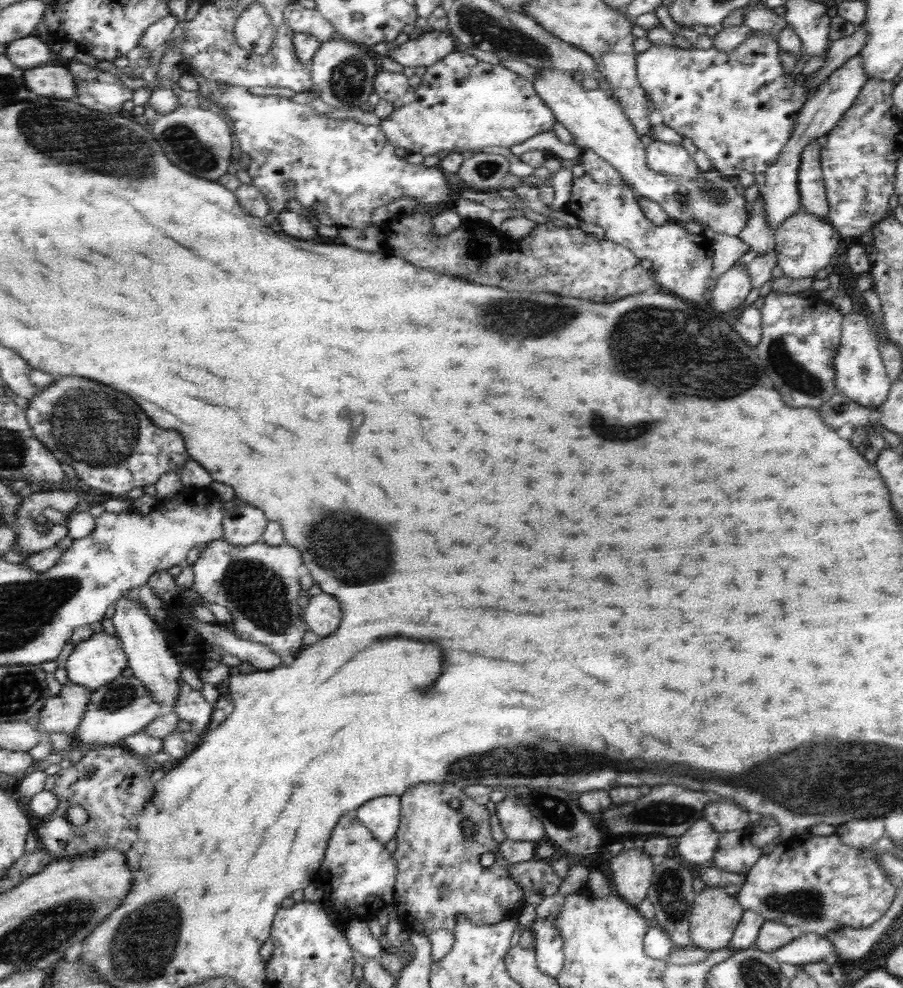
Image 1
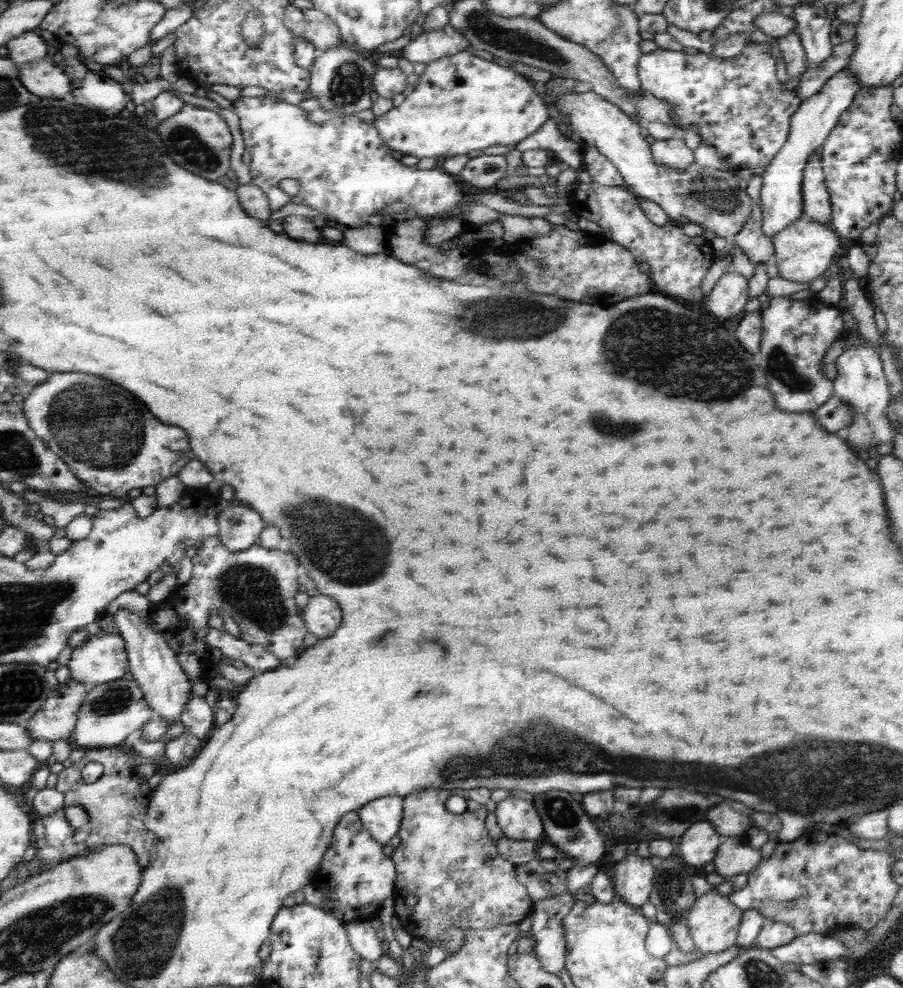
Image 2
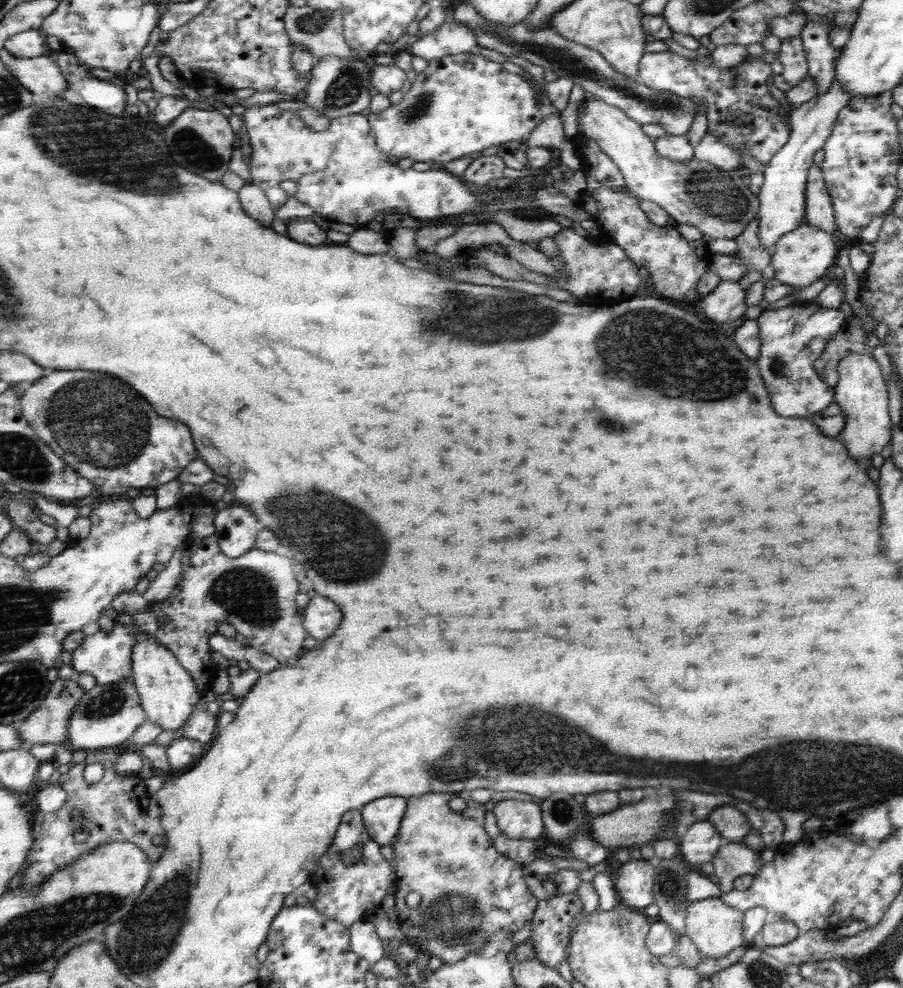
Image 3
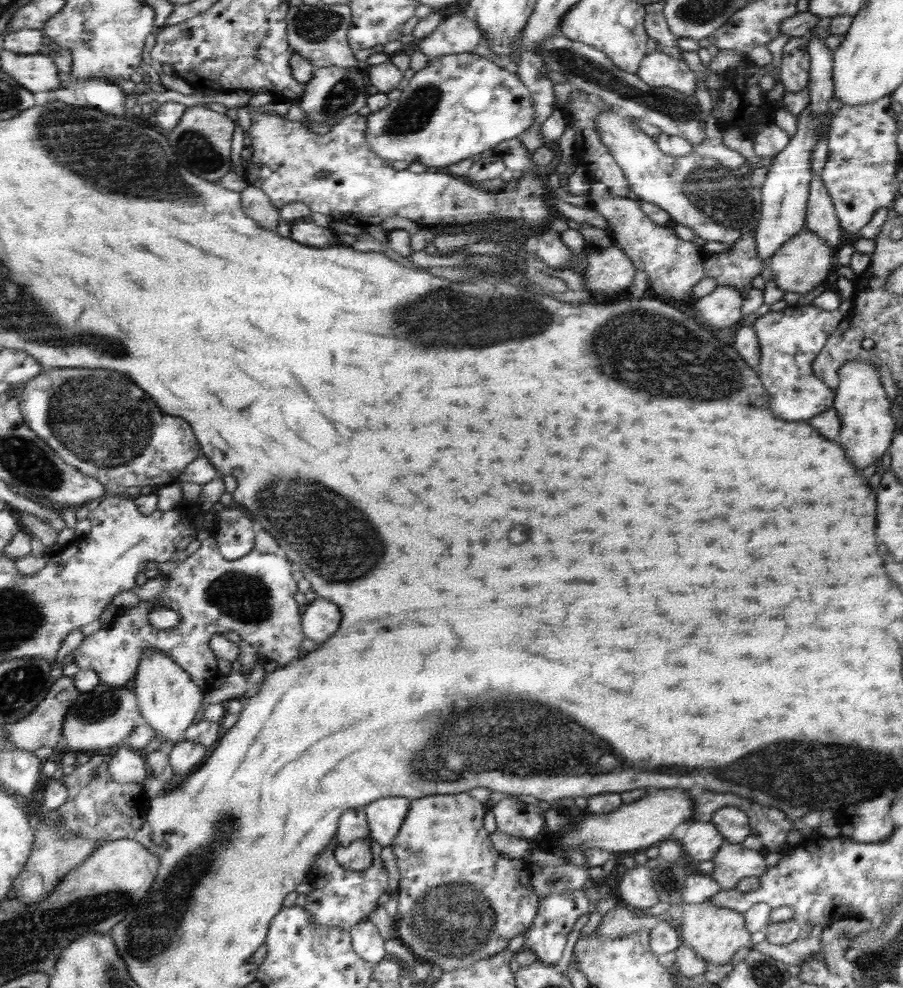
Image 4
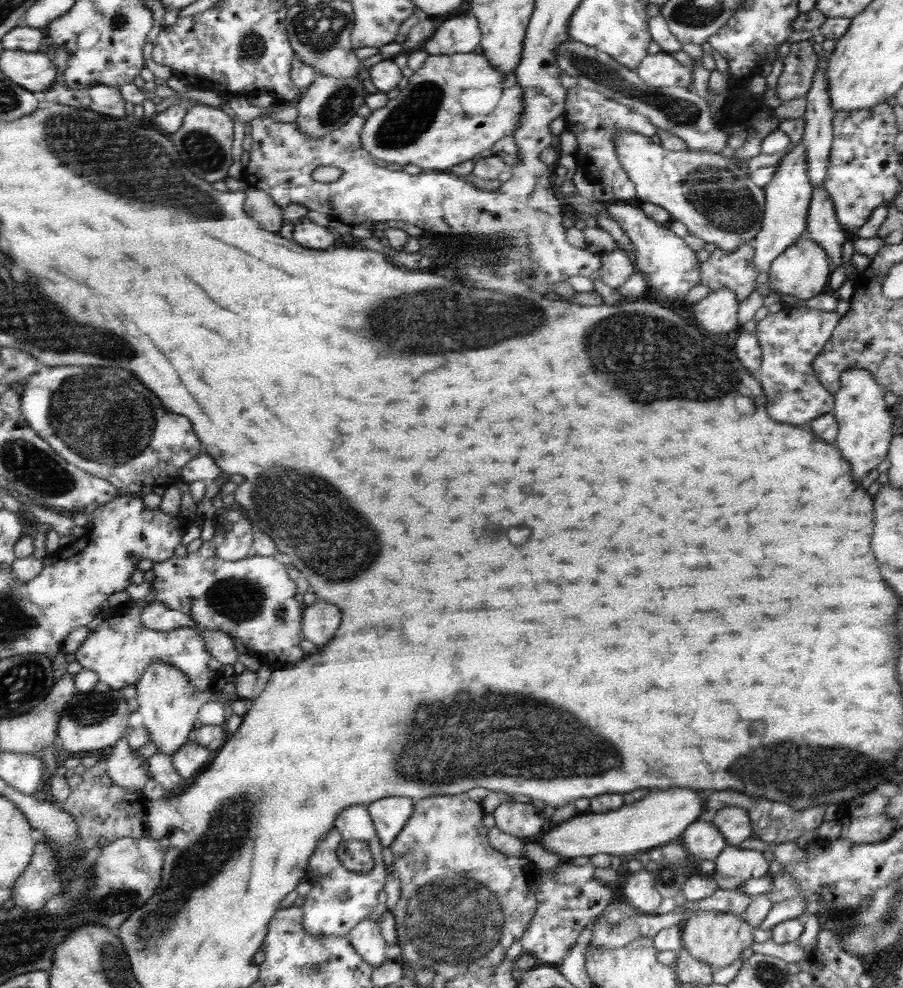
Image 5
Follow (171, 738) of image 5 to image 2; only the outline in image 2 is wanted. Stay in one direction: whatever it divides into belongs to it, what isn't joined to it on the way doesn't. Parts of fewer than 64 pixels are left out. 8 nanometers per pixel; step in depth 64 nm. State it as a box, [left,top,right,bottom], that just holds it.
[115,610,193,724]

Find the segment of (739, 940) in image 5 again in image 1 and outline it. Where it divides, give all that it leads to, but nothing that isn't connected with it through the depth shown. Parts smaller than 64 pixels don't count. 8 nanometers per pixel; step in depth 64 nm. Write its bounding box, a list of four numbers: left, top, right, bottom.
[689,888,743,952]

